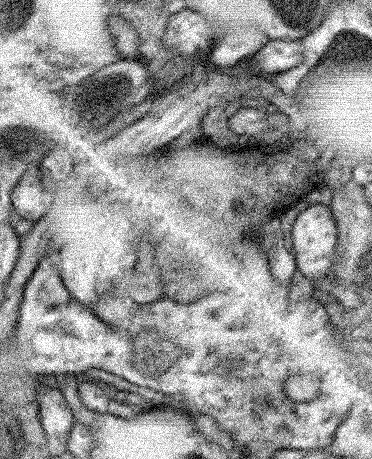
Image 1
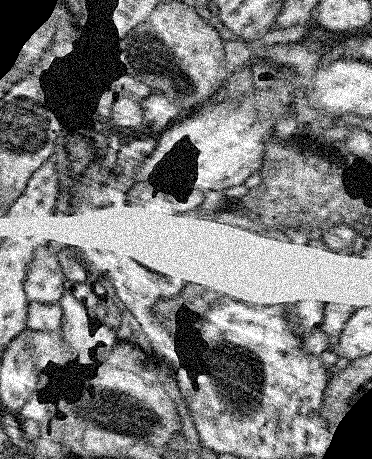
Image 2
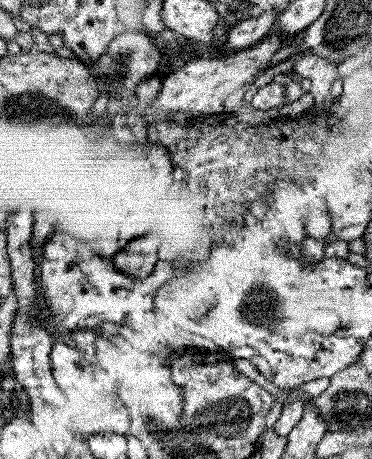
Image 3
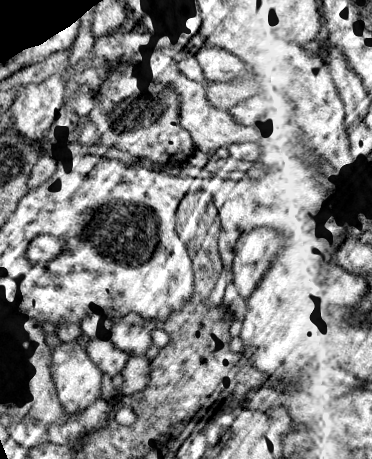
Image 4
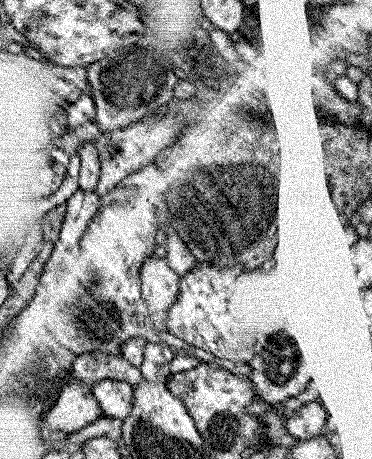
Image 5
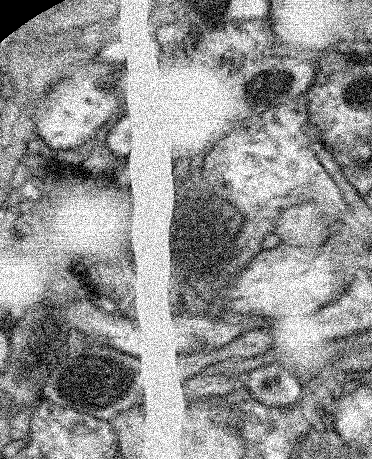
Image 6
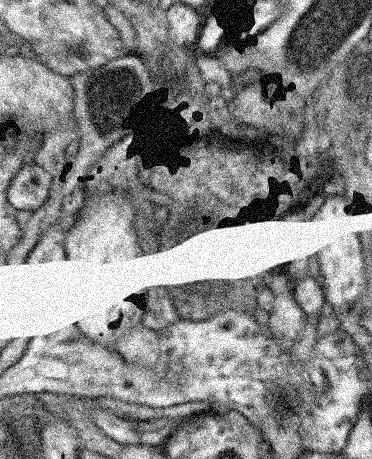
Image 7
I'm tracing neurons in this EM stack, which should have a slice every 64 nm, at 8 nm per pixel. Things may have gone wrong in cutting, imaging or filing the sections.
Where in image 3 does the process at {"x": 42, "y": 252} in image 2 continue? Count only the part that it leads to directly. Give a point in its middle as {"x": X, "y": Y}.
{"x": 70, "y": 372}

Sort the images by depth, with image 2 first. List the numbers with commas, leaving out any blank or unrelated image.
2, 4, 3, 1, 7, 6, 5

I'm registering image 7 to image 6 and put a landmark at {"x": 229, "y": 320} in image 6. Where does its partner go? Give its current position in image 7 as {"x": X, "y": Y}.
{"x": 104, "y": 197}

